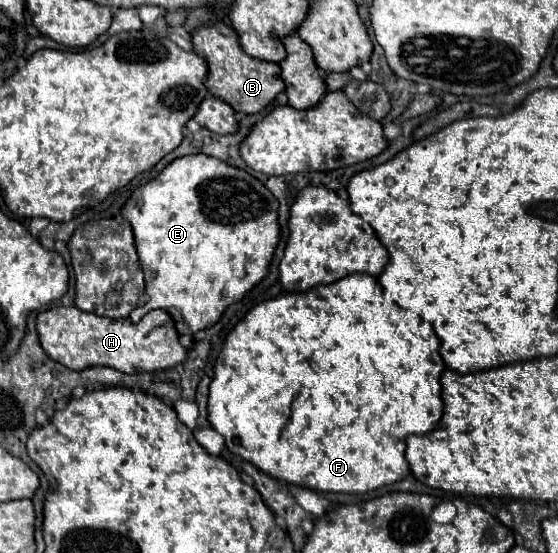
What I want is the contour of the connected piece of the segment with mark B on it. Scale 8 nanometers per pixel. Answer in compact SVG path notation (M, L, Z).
M217 22L217 24L207 24L201 28L195 28L191 32L191 42L193 42L193 52L203 56L207 62L205 88L213 96L227 102L235 112L255 114L255 112L263 110L279 92L285 90L285 82L281 80L279 64L247 56L241 50L239 38L231 26Z

